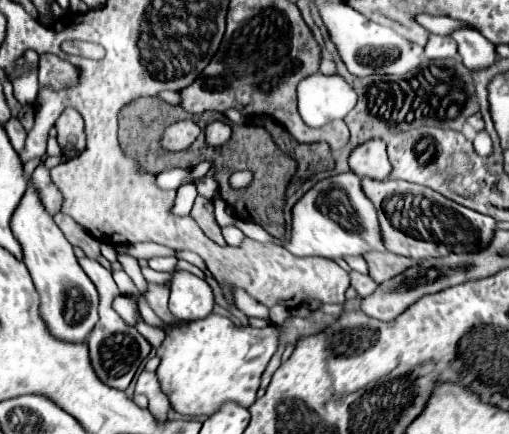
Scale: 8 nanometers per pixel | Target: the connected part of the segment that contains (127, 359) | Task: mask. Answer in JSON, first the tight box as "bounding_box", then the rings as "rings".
{"bounding_box":[79,258,151,390],"rings":[[[85,258],[85,260],[79,260],[79,264],[83,266],[83,270],[87,272],[87,276],[93,280],[98,294],[99,294],[99,320],[95,324],[95,328],[91,330],[89,338],[87,338],[87,344],[89,344],[89,356],[91,356],[91,364],[93,364],[93,370],[95,374],[99,376],[99,380],[111,388],[117,388],[117,390],[125,390],[129,386],[129,382],[133,380],[135,372],[137,372],[137,366],[141,364],[141,360],[149,354],[151,346],[149,342],[133,328],[133,326],[127,326],[119,316],[117,312],[111,308],[111,302],[115,300],[115,296],[119,294],[119,288],[112,276],[111,271],[107,271],[99,262],[91,260],[91,258]]]}

